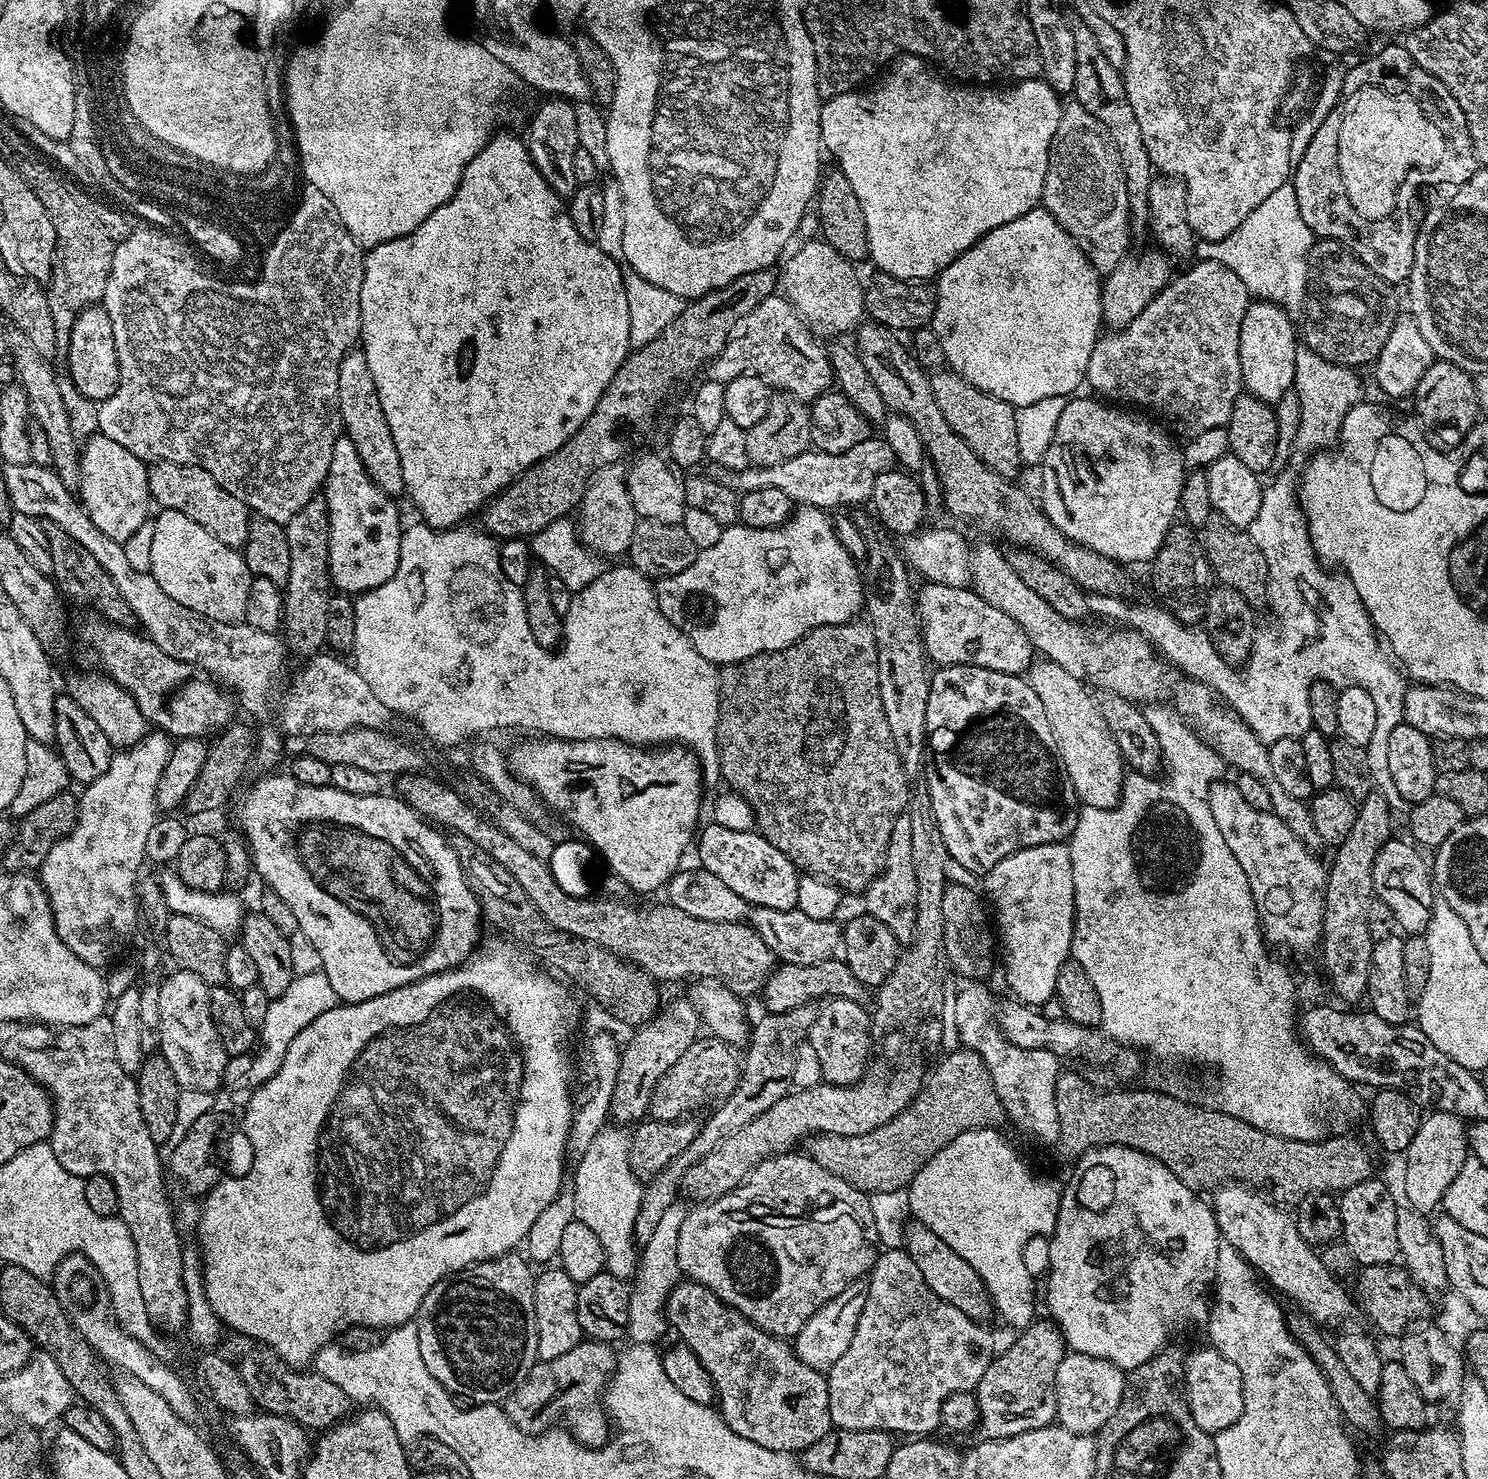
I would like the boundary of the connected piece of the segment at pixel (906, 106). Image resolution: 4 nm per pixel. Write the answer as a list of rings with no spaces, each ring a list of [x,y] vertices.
[[[901,54],[887,65],[886,71],[875,83],[868,86],[873,88],[865,87],[863,90],[847,92],[836,96],[833,100],[823,101],[820,105],[820,139],[827,155],[829,152],[840,163],[837,164],[839,172],[846,174],[850,186],[854,186],[854,194],[858,194],[858,202],[862,202],[862,218],[866,218],[866,238],[870,260],[877,264],[880,272],[890,274],[894,278],[925,282],[939,277],[943,268],[950,266],[954,258],[970,250],[974,242],[990,234],[990,230],[998,230],[998,226],[1006,226],[1006,222],[1014,222],[1014,218],[1022,218],[1022,214],[1026,214],[1041,203],[1050,142],[1054,138],[1054,130],[1058,130],[1062,111],[1061,97],[1040,78],[1021,80],[1011,86],[965,86],[960,82],[949,82],[943,75],[935,76],[931,70],[933,71],[929,61],[923,60],[921,56]]]

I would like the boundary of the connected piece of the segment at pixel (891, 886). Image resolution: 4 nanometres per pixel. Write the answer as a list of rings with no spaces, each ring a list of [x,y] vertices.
[[[908,815],[900,816],[890,830],[890,846],[886,850],[884,868],[868,883],[862,893],[863,911],[878,918],[894,934],[900,946],[911,943],[915,934],[915,870],[911,858],[911,832]]]

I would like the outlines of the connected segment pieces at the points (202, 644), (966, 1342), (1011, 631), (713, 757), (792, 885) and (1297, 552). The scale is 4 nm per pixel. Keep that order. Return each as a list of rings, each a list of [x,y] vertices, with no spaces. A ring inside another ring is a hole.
[[[5,463],[3,469],[2,478],[6,482],[8,497],[11,498],[13,509],[19,515],[21,512],[24,516],[36,516],[37,521],[58,522],[58,526],[62,526],[62,530],[66,530],[66,534],[70,534],[70,538],[74,538],[74,542],[86,546],[86,550],[90,550],[90,554],[94,554],[94,558],[98,558],[98,562],[102,562],[102,570],[106,570],[106,574],[110,574],[110,578],[114,578],[114,586],[118,586],[118,594],[122,594],[122,598],[126,598],[126,606],[130,606],[135,623],[137,625],[140,623],[145,628],[140,627],[149,639],[160,646],[166,654],[172,655],[182,662],[192,663],[196,668],[207,672],[215,683],[227,689],[238,701],[239,707],[244,707],[250,715],[264,716],[271,710],[272,695],[275,694],[276,683],[280,680],[280,663],[283,662],[284,656],[286,657],[286,645],[277,633],[254,630],[254,626],[243,622],[231,624],[214,618],[206,618],[202,614],[182,606],[182,602],[174,602],[174,598],[170,598],[170,594],[166,594],[166,590],[162,590],[162,586],[158,586],[152,572],[142,573],[130,566],[123,543],[102,534],[102,530],[98,530],[98,526],[94,526],[94,522],[90,522],[88,511],[80,503],[77,495],[62,486],[60,477],[51,467],[43,468],[33,463],[22,465]]]
[[[903,1247],[881,1251],[866,1283],[865,1305],[850,1346],[826,1373],[832,1428],[901,1432],[904,1438],[927,1437],[941,1427],[943,1403],[955,1392],[971,1392],[968,1384],[978,1386],[997,1351],[996,1340],[988,1326],[966,1318],[958,1306],[950,1306],[950,1302],[942,1302],[942,1298],[934,1294],[934,1290],[926,1286],[926,1278],[922,1278],[918,1266],[914,1266],[914,1258],[910,1258]]]
[[[929,583],[923,587],[916,597],[916,611],[920,613],[924,649],[933,665],[969,664],[1011,676],[1029,671],[1034,663],[1032,642],[1009,614],[984,601],[971,587]]]
[[[415,522],[403,529],[400,538],[400,557],[398,564],[404,564],[399,568],[400,576],[394,576],[396,580],[388,583],[388,588],[378,586],[376,589],[363,593],[355,602],[360,606],[360,636],[372,636],[372,660],[432,660],[432,664],[440,664],[440,660],[452,660],[452,664],[460,664],[456,672],[444,672],[444,700],[440,700],[440,708],[444,708],[444,716],[452,712],[452,704],[448,704],[448,696],[456,692],[464,692],[464,700],[468,700],[468,712],[472,712],[472,720],[468,720],[468,728],[464,733],[468,738],[473,737],[472,728],[480,728],[484,734],[491,734],[496,724],[500,728],[525,728],[528,734],[543,734],[548,738],[558,740],[623,740],[629,744],[641,746],[667,746],[679,742],[681,745],[692,749],[692,752],[700,762],[702,769],[702,780],[705,785],[717,783],[720,780],[720,759],[718,758],[718,746],[716,745],[716,723],[718,722],[718,710],[720,709],[720,674],[717,665],[711,664],[706,658],[694,650],[690,638],[678,630],[662,614],[662,610],[656,601],[656,589],[653,581],[638,569],[631,566],[625,568],[612,568],[604,570],[600,576],[594,578],[584,589],[577,591],[572,597],[572,611],[567,612],[564,617],[564,635],[562,647],[555,652],[542,646],[530,634],[530,622],[526,622],[526,602],[524,593],[514,582],[506,578],[500,561],[500,544],[497,537],[488,535],[487,532],[476,528],[464,528],[468,526],[457,526],[455,528],[438,529],[431,528],[423,522]]]
[[[712,822],[710,832],[718,836],[718,840],[716,840],[718,846],[722,842],[726,846],[728,844],[732,846],[732,850],[730,850],[732,862],[736,856],[736,864],[732,864],[732,866],[740,866],[740,868],[736,868],[736,872],[732,870],[730,876],[722,874],[720,878],[733,892],[755,907],[782,910],[783,912],[797,909],[800,872],[796,865],[790,862],[776,846],[771,846],[770,842],[766,841],[766,838],[756,830],[734,831],[724,828],[720,832],[720,825]]]
[[[1284,472],[1272,485],[1264,488],[1262,506],[1258,506],[1258,518],[1250,522],[1246,531],[1252,535],[1268,563],[1266,604],[1272,607],[1270,616],[1276,623],[1278,640],[1274,644],[1270,642],[1270,646],[1264,646],[1264,627],[1257,627],[1252,655],[1239,666],[1227,664],[1220,657],[1207,632],[1196,626],[1179,624],[1171,612],[1155,603],[1145,608],[1140,604],[1127,608],[1123,599],[1092,594],[1088,596],[1088,607],[1093,613],[1105,612],[1114,620],[1112,622],[1123,622],[1129,629],[1143,633],[1164,660],[1175,665],[1185,677],[1204,681],[1224,704],[1239,713],[1264,745],[1273,744],[1282,738],[1306,735],[1312,722],[1310,686],[1315,680],[1336,684],[1336,672],[1344,672],[1343,687],[1364,688],[1375,703],[1376,725],[1366,747],[1375,787],[1386,798],[1393,813],[1407,813],[1410,806],[1406,798],[1398,794],[1394,778],[1390,778],[1387,744],[1391,731],[1404,721],[1408,682],[1396,664],[1388,668],[1392,660],[1384,664],[1385,649],[1368,611],[1358,598],[1358,590],[1354,590],[1354,582],[1350,582],[1348,575],[1339,571],[1327,572],[1324,569],[1327,567],[1317,560],[1312,551],[1308,519],[1300,506],[1295,475],[1292,477],[1290,473]],[[1296,662],[1300,664],[1300,674],[1296,674]]]

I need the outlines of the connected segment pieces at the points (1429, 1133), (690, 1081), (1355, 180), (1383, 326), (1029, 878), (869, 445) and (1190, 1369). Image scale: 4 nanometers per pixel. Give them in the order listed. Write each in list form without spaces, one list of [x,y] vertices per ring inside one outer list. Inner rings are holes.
[[[1449,1112],[1427,1113],[1420,1121],[1410,1146],[1404,1153],[1404,1194],[1405,1201],[1422,1213],[1430,1210],[1443,1201],[1450,1183],[1457,1177],[1462,1162],[1467,1160],[1467,1127],[1465,1121]]]
[[[704,1034],[704,1044],[698,1044],[694,1041],[696,1048],[692,1048],[692,1052],[688,1052],[688,1056],[682,1054],[684,1060],[678,1058],[680,1064],[676,1065],[676,1068],[670,1066],[672,1072],[666,1070],[668,1076],[662,1074],[662,1078],[658,1078],[658,1084],[660,1088],[654,1086],[654,1095],[656,1100],[650,1098],[650,1106],[648,1107],[648,1116],[656,1112],[656,1115],[652,1117],[654,1120],[683,1120],[689,1114],[696,1114],[699,1108],[707,1109],[709,1106],[715,1105],[717,1102],[728,1097],[734,1090],[734,1086],[738,1082],[740,1073],[742,1071],[741,1061],[738,1056],[735,1056],[733,1045],[722,1042],[716,1036],[711,1034]]]
[[[1361,85],[1357,92],[1351,93],[1344,102],[1341,116],[1340,162],[1344,180],[1356,208],[1370,218],[1382,216],[1391,206],[1398,204],[1398,192],[1404,181],[1411,175],[1410,170],[1426,172],[1435,169],[1448,146],[1445,131],[1424,111],[1415,95],[1390,94],[1378,86]]]
[[[1317,239],[1308,252],[1308,285],[1302,309],[1303,343],[1326,362],[1344,364],[1353,370],[1359,369],[1359,364],[1371,365],[1378,354],[1382,354],[1382,346],[1386,346],[1386,338],[1390,338],[1390,330],[1398,315],[1396,296],[1392,292],[1395,292],[1393,285],[1378,278],[1378,274],[1367,268],[1349,248],[1345,248],[1337,240]]]
[[[1067,843],[1019,848],[1014,854],[1002,858],[998,866],[983,873],[982,880],[985,888],[983,891],[986,896],[988,891],[987,899],[994,913],[994,928],[998,933],[998,948],[1002,953],[1002,960],[1004,956],[1004,980],[1019,1003],[1044,1006],[1048,999],[1055,997],[1058,970],[1069,960],[1072,951],[1076,907],[1074,906],[1074,874]]]
[[[870,438],[866,442],[858,442],[858,446],[853,446],[852,449],[846,450],[842,454],[826,454],[825,452],[818,452],[815,450],[809,450],[807,452],[803,452],[802,454],[798,454],[798,458],[790,458],[790,462],[782,462],[778,466],[766,466],[765,468],[753,468],[749,466],[746,469],[738,470],[737,472],[730,471],[721,471],[719,473],[718,479],[723,482],[726,486],[730,486],[732,491],[737,494],[743,494],[749,492],[750,490],[758,490],[762,486],[774,486],[774,490],[782,490],[790,499],[792,499],[793,505],[803,506],[806,508],[822,508],[825,510],[840,510],[844,507],[843,504],[856,504],[852,506],[860,506],[863,502],[871,501],[872,499],[872,491],[874,490],[874,478],[878,474],[882,474],[883,472],[889,471],[893,467],[894,459],[892,455],[892,450],[890,446],[887,444],[886,440],[883,438]]]
[[[1205,1346],[1197,1352],[1188,1352],[1184,1361],[1184,1378],[1182,1381],[1182,1400],[1186,1405],[1186,1410],[1198,1422],[1198,1426],[1203,1432],[1215,1434],[1230,1427],[1244,1409],[1244,1375],[1238,1370],[1230,1358],[1226,1358],[1218,1349]]]

